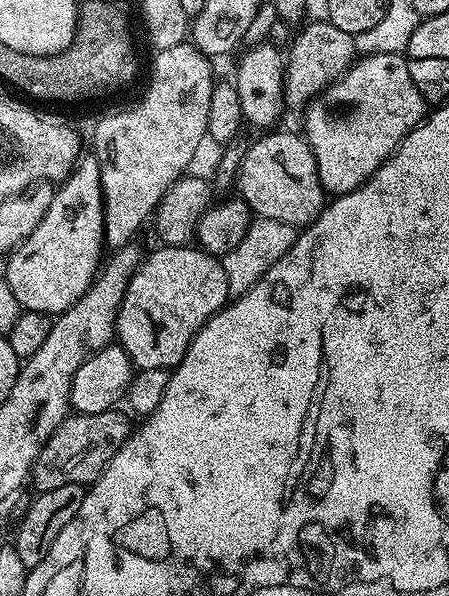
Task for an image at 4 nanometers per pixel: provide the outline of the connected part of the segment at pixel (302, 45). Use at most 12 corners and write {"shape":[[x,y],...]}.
{"shape":[[309,21],[285,53],[283,97],[302,110],[357,57],[352,34]]}

